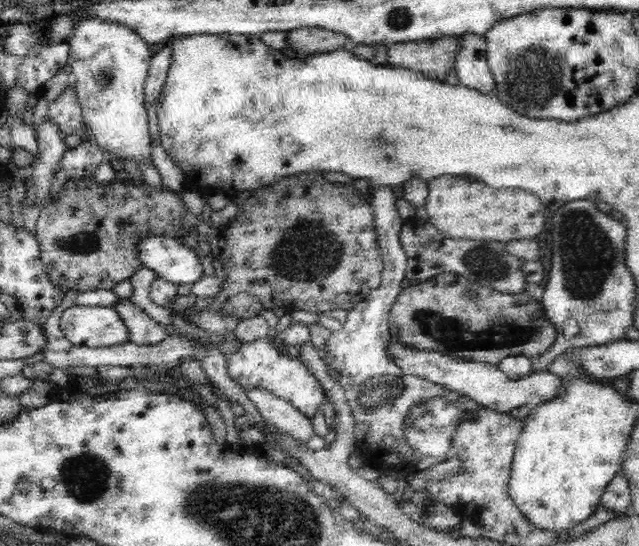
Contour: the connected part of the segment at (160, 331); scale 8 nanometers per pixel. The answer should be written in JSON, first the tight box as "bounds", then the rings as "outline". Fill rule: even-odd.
{"bounds":[113,298,168,346],"outline":[[[130,298],[117,301],[113,307],[129,329],[130,341],[139,345],[156,346],[168,337],[168,331],[155,322],[145,311]]]}

